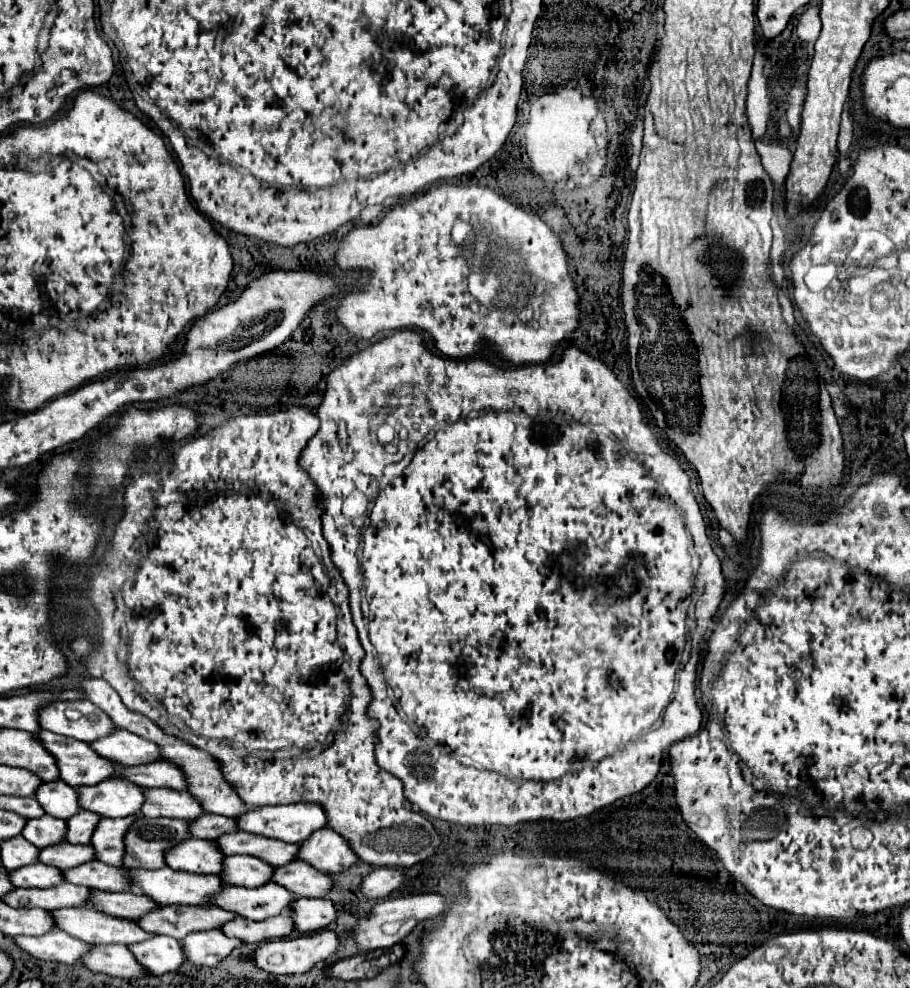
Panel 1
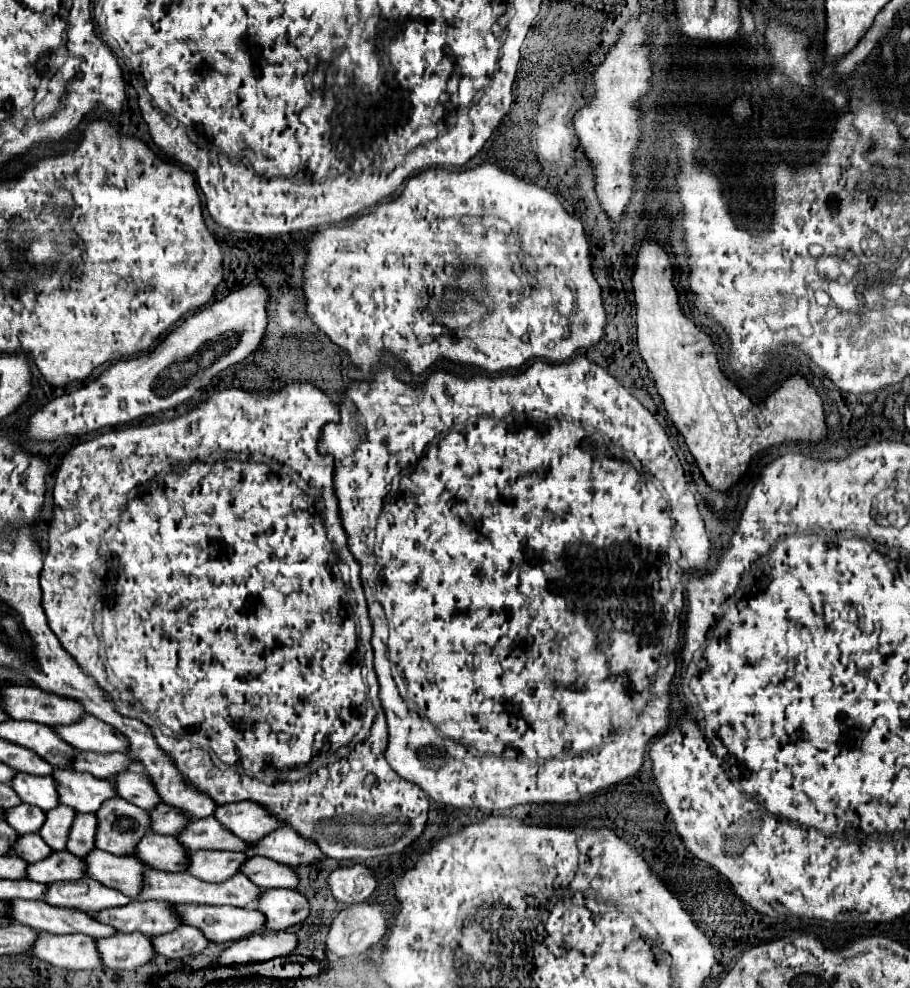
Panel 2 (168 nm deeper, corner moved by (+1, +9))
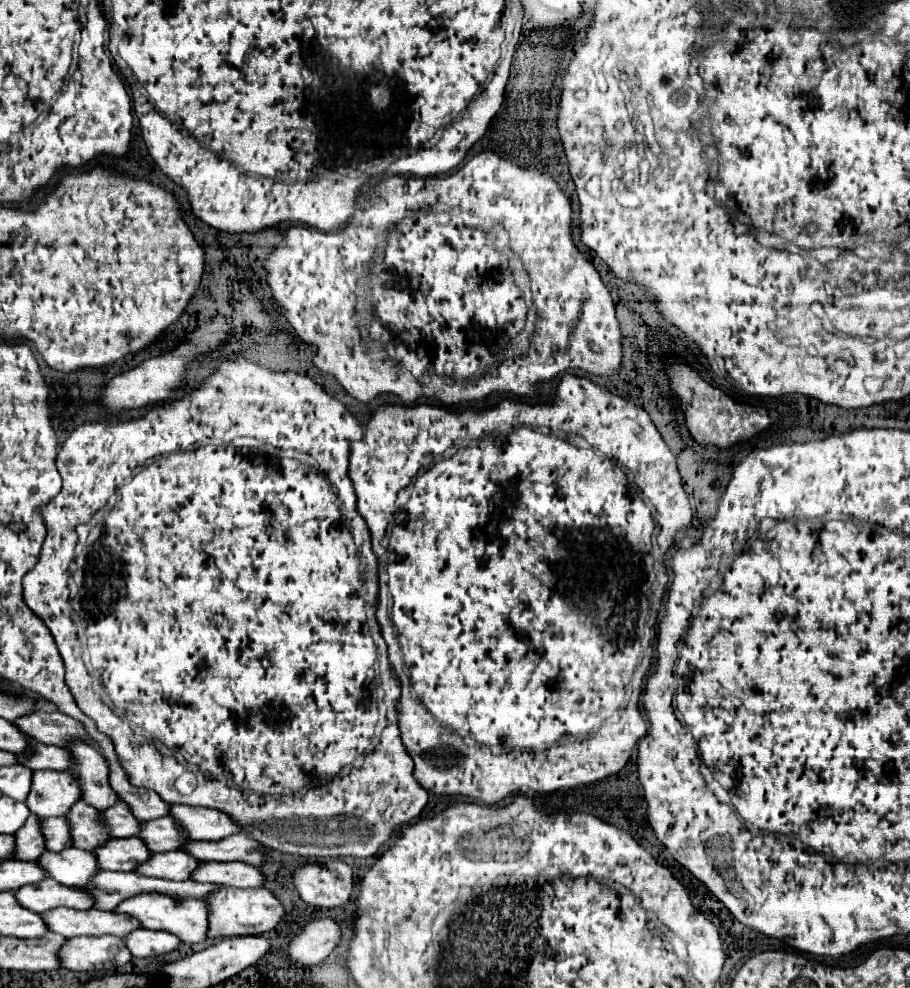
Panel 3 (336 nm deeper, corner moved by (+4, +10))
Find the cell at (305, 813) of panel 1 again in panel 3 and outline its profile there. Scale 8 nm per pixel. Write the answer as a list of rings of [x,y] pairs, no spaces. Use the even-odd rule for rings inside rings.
[[[172,806],[172,814],[192,840],[222,840],[242,830],[234,818],[214,808]]]

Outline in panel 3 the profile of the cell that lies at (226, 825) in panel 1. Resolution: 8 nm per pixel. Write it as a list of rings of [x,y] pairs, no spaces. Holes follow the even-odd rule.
[[[118,802],[104,810],[104,820],[110,824],[110,836],[128,838],[136,836],[142,830],[142,822],[132,814],[132,808],[124,802]]]

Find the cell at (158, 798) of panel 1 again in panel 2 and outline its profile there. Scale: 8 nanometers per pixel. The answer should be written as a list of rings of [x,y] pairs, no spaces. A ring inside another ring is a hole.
[[[125,771],[125,773],[117,773],[117,777],[113,777],[111,781],[117,785],[117,797],[141,809],[149,811],[153,809],[153,805],[159,803],[157,791],[145,773]]]

